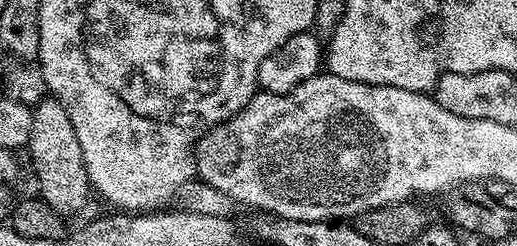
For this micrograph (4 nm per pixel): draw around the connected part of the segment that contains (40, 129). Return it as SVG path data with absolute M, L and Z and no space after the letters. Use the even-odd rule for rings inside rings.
M56 99L40 101L32 106L31 135L27 146L27 154L33 160L33 173L37 176L37 185L41 200L47 202L62 217L72 218L72 213L81 213L91 197L91 186L87 167L83 159L83 147L79 147L79 139L75 136L75 127L71 127L71 119Z

